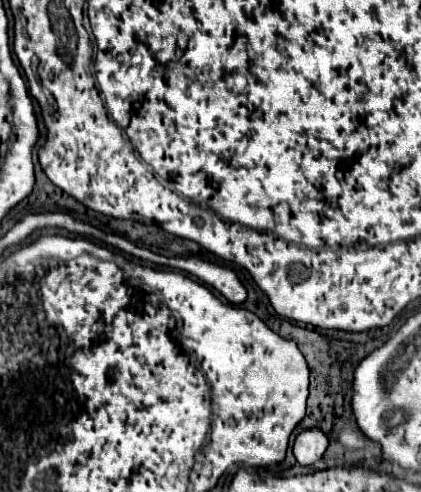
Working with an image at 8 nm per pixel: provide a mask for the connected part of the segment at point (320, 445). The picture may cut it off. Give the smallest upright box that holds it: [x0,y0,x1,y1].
[293,429,327,465]

